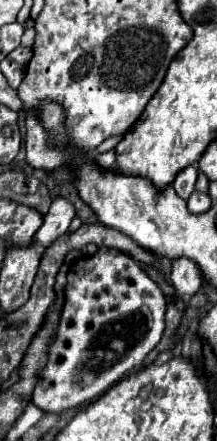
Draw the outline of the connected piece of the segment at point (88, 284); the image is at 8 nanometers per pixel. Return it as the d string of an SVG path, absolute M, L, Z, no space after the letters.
M100 246L94 256L78 258L68 272L60 330L48 352L48 366L32 392L32 404L58 414L104 394L128 372L140 368L146 354L158 346L166 328L164 314L162 290L132 256Z

